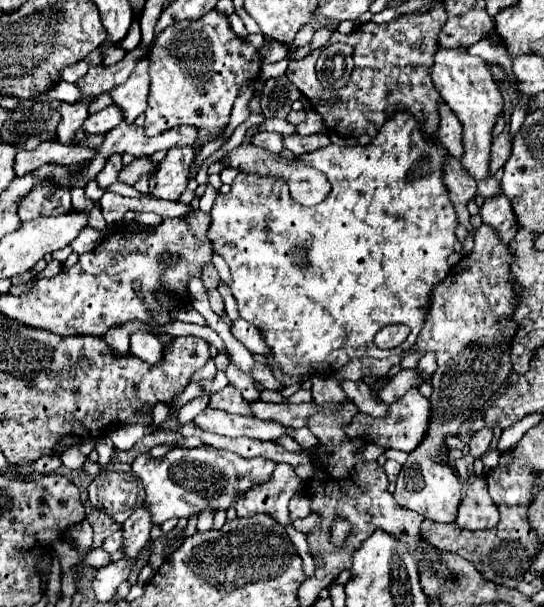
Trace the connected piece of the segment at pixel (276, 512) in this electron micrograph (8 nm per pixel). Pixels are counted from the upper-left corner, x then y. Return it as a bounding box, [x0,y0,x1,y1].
[236,463,302,525]

